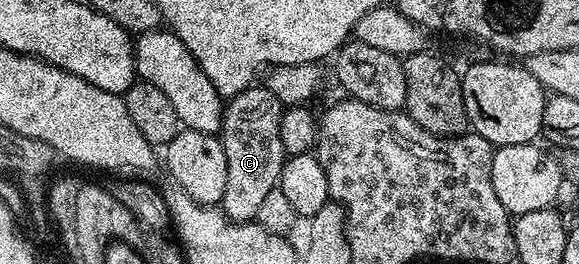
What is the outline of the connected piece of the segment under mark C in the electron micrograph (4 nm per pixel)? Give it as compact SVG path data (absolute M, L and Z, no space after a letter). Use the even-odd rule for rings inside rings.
M254 84L224 105L220 140L226 158L226 186L221 210L232 223L254 221L262 199L278 185L283 169L280 120L283 105L263 84Z

